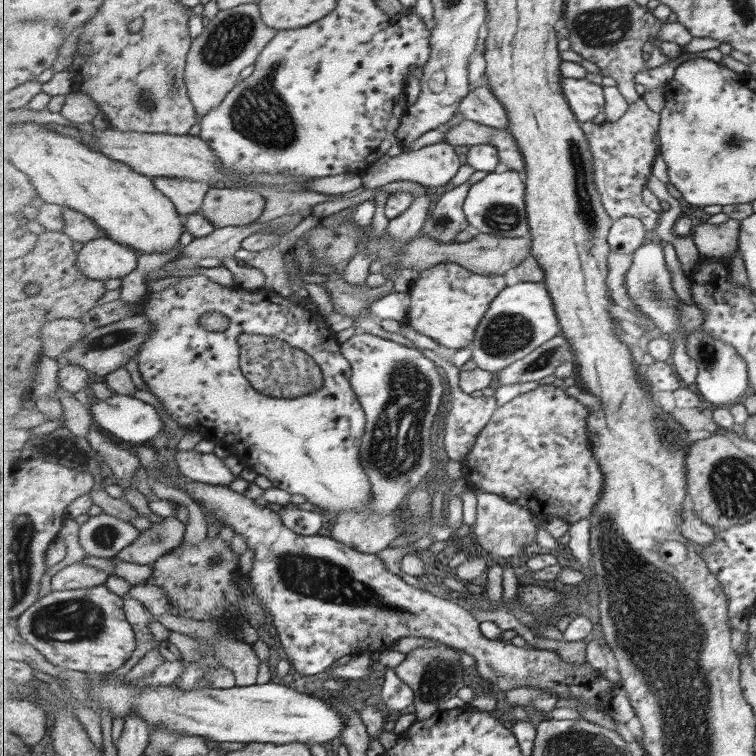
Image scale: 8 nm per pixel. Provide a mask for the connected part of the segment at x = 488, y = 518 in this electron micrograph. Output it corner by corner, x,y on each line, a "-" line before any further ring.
475,490
475,493
477,520
475,520
473,534
478,547
503,558
525,554
523,550
531,546
537,538
537,528
539,524
542,525
542,518
520,504
513,504
501,495
493,494
492,491

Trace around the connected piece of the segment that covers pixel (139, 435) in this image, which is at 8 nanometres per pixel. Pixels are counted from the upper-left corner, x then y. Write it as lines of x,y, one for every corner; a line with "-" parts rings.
116,392
105,401
91,398
88,403
88,410
91,413
96,425
106,433
111,433
115,438
135,445
144,445
164,429
164,420
159,414
159,409
154,404
148,404
139,398
131,395
118,394

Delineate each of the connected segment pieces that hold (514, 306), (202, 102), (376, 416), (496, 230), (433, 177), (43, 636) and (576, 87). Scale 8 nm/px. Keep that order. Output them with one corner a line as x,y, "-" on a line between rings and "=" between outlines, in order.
519,281
502,290
489,307
488,314
485,314
484,321
477,328
477,338
472,343
472,361
479,369
493,374
501,373
561,334
560,318
556,317
556,306
548,286
543,281
=
259,2
242,4
229,10
219,10
211,20
205,22
202,33
193,41
184,72
186,85
189,86
189,96
192,98
193,105
199,115
207,116
209,112
221,106
224,98
242,81
240,79
241,72
256,63
257,58
276,37
277,33
277,29
265,24
=
355,332
341,345
341,350
352,364
352,387
367,414
368,425
360,449
360,460
367,470
369,482
372,483
372,509
359,515
341,513
330,527
330,536
359,552
376,554
383,548
389,548
393,540
404,532
398,517
403,507
399,506
411,494
413,486
421,486
426,482
431,468
434,468
431,432
443,402
446,380
439,374
435,362
427,354
423,354
423,350
419,350
419,347
409,347
395,340
385,340
377,334
=
517,171
491,172
481,182
472,185
464,211
471,227
475,227
481,233
491,234
499,238
527,237
531,234
528,219
528,204
526,203
526,181
521,180
521,174
=
443,140
439,143
433,141
431,146
424,146
417,151
401,152
395,157
385,156
371,165
361,177
364,190
371,190
383,186
383,184
391,184
391,182
397,182
397,180
409,180
424,184
426,187
445,186
455,178
459,168
461,168
459,154
455,152
452,144
=
107,585
52,591
30,606
15,622
16,630
45,658
64,669
110,674
135,652
137,640
124,609
122,596
=
565,77
563,89
565,99
569,100
572,111
581,124
593,120
601,112
606,112
604,86
591,82
586,77
582,79

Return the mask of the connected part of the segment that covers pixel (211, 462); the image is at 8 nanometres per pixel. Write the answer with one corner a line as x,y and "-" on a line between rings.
194,449
177,451
175,462
179,473
194,481
229,487
237,477
213,453
203,454

